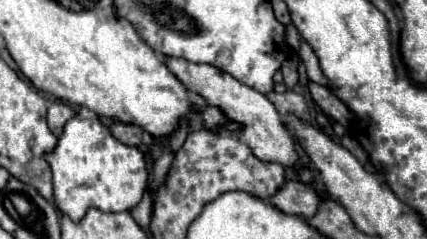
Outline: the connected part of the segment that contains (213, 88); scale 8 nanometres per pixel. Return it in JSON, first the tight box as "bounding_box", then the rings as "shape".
{"bounding_box":[164,59,298,167],"shape":[[[164,59],[168,69],[176,75],[176,79],[192,93],[200,95],[210,107],[218,107],[228,123],[238,123],[240,129],[236,131],[240,139],[250,147],[254,157],[266,163],[278,163],[282,167],[294,167],[298,163],[298,153],[294,147],[294,139],[288,135],[288,129],[282,123],[282,117],[274,109],[274,105],[268,101],[266,95],[258,93],[256,89],[236,81],[232,75],[202,63],[192,63],[186,59]]]}

